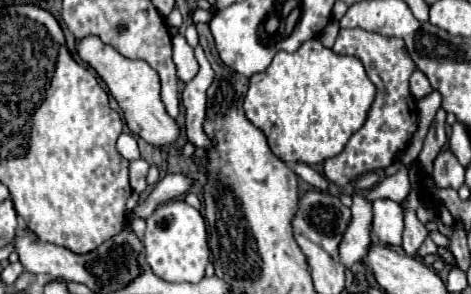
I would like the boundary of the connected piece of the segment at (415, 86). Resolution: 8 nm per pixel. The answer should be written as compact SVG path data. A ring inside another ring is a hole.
M419 69L413 71L413 75L409 79L409 85L411 85L411 93L413 93L415 99L419 99L419 97L423 97L423 95L427 95L431 91L431 85L429 85L427 77Z

